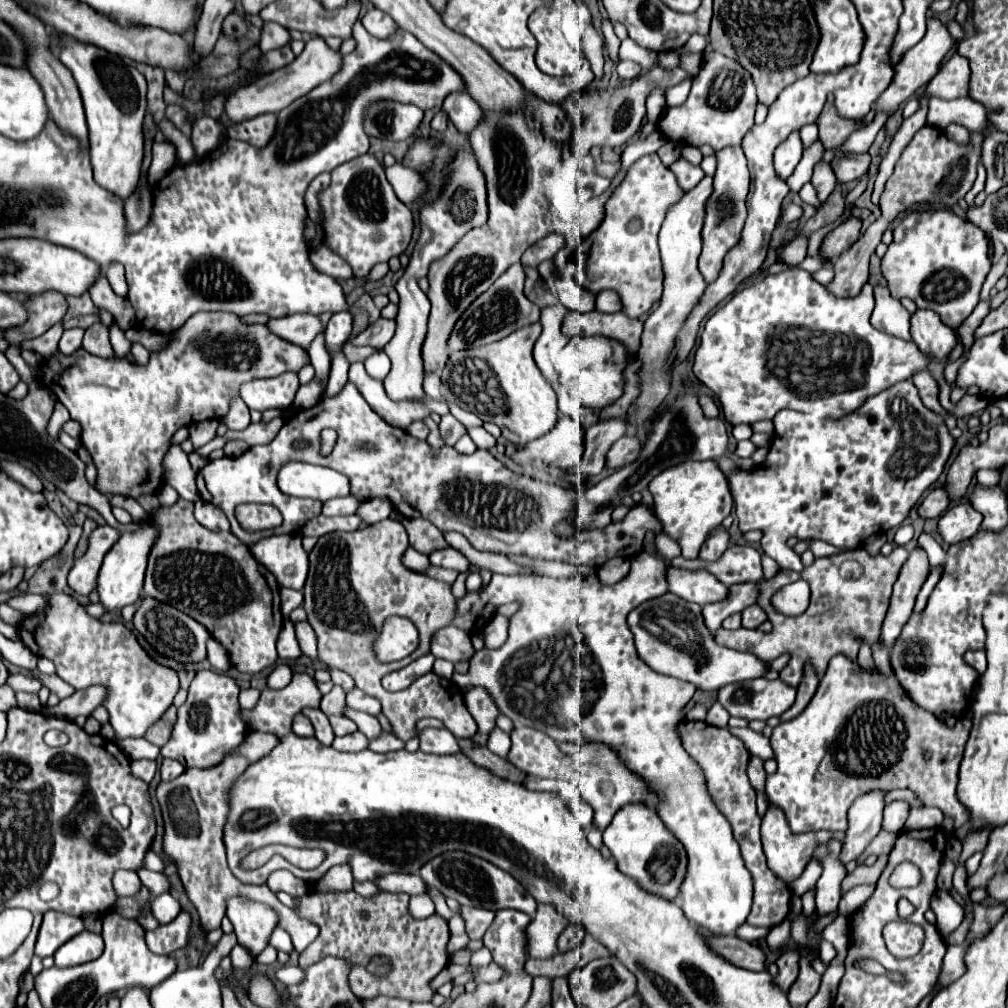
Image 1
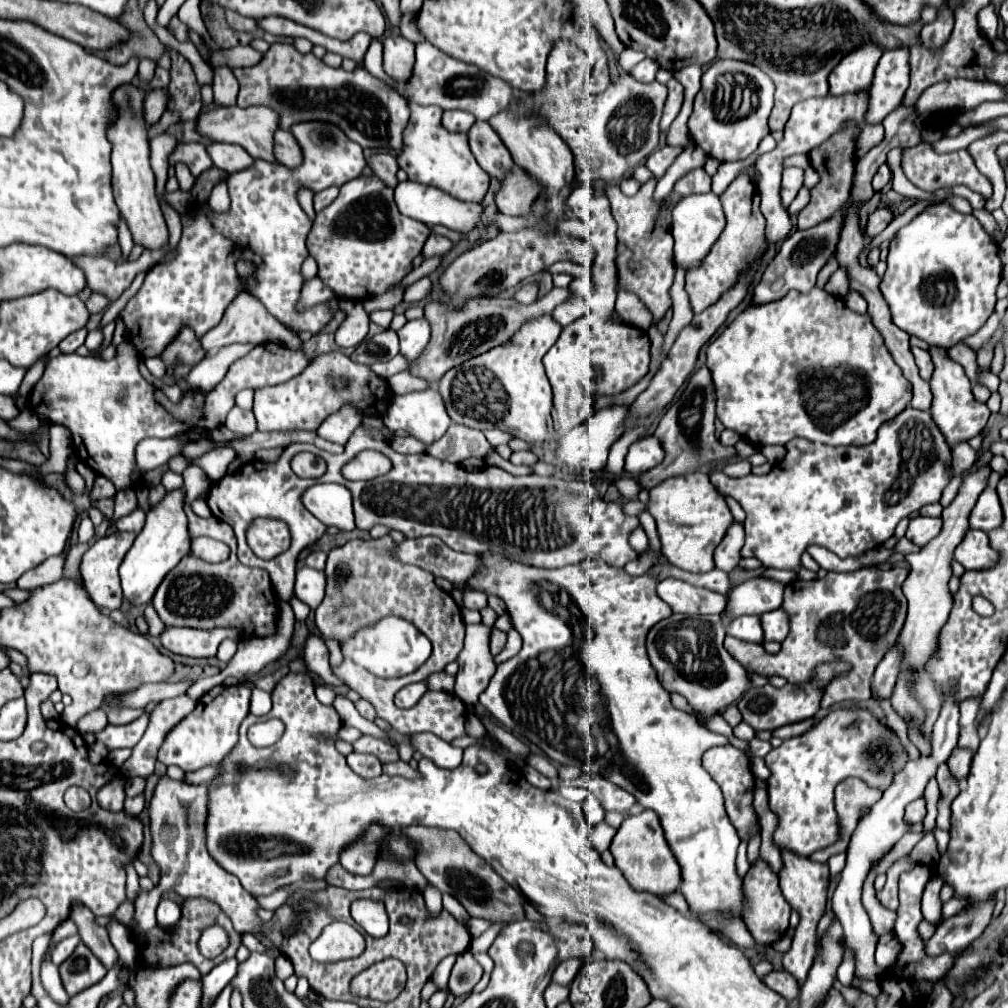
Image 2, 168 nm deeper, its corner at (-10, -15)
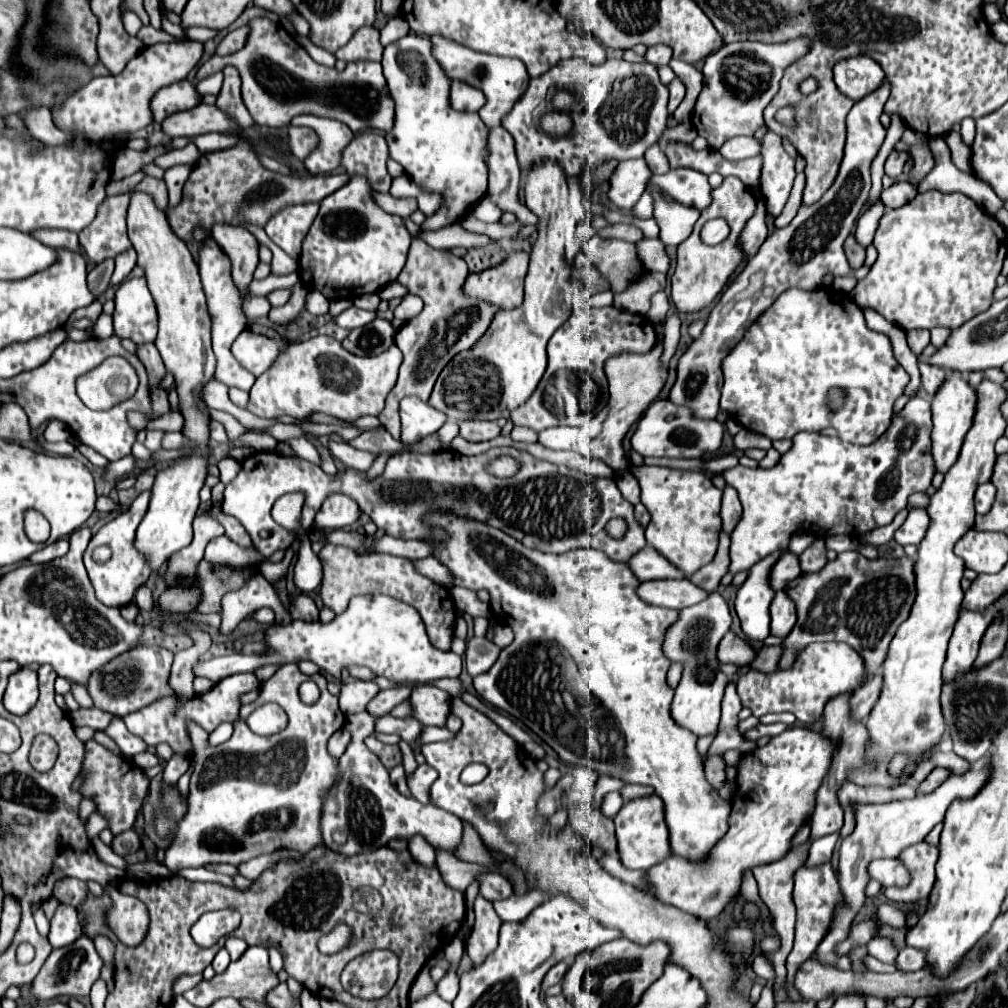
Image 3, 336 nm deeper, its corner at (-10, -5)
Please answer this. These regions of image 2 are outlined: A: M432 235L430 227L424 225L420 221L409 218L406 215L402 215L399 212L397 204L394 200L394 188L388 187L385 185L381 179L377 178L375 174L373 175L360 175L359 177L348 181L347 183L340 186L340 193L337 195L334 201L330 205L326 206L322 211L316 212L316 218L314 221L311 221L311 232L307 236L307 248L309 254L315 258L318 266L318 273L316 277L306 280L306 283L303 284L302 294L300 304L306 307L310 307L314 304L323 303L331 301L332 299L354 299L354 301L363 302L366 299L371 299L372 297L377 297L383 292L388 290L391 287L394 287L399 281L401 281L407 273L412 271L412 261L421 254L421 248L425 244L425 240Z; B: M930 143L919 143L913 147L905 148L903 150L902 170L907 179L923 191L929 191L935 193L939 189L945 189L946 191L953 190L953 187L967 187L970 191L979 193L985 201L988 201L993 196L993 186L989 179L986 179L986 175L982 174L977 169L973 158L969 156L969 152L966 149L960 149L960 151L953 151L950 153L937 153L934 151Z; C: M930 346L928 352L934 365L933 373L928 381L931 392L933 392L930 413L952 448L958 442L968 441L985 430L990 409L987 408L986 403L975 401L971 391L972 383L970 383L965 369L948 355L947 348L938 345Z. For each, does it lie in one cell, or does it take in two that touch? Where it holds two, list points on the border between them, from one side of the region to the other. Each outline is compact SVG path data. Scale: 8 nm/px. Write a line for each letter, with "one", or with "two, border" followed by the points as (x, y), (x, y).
A: two, border (317, 276), (329, 287), (339, 298)
B: one
C: one

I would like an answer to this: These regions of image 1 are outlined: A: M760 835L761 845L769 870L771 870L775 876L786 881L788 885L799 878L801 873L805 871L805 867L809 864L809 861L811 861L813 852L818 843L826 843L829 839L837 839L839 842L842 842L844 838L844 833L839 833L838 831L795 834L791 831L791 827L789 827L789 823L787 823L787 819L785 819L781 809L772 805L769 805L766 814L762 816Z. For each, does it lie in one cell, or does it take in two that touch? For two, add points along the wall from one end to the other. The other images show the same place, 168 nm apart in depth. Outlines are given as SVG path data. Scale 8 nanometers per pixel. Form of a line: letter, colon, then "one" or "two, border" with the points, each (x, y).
A: one

